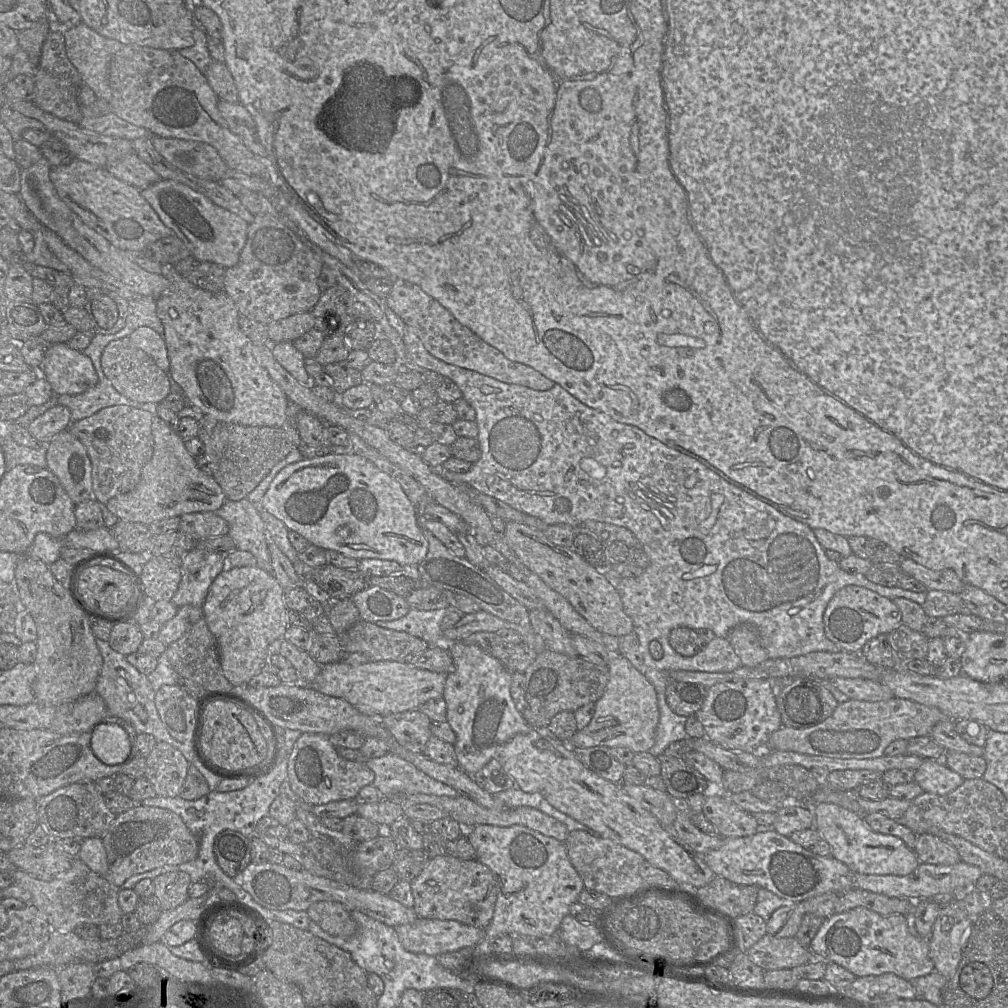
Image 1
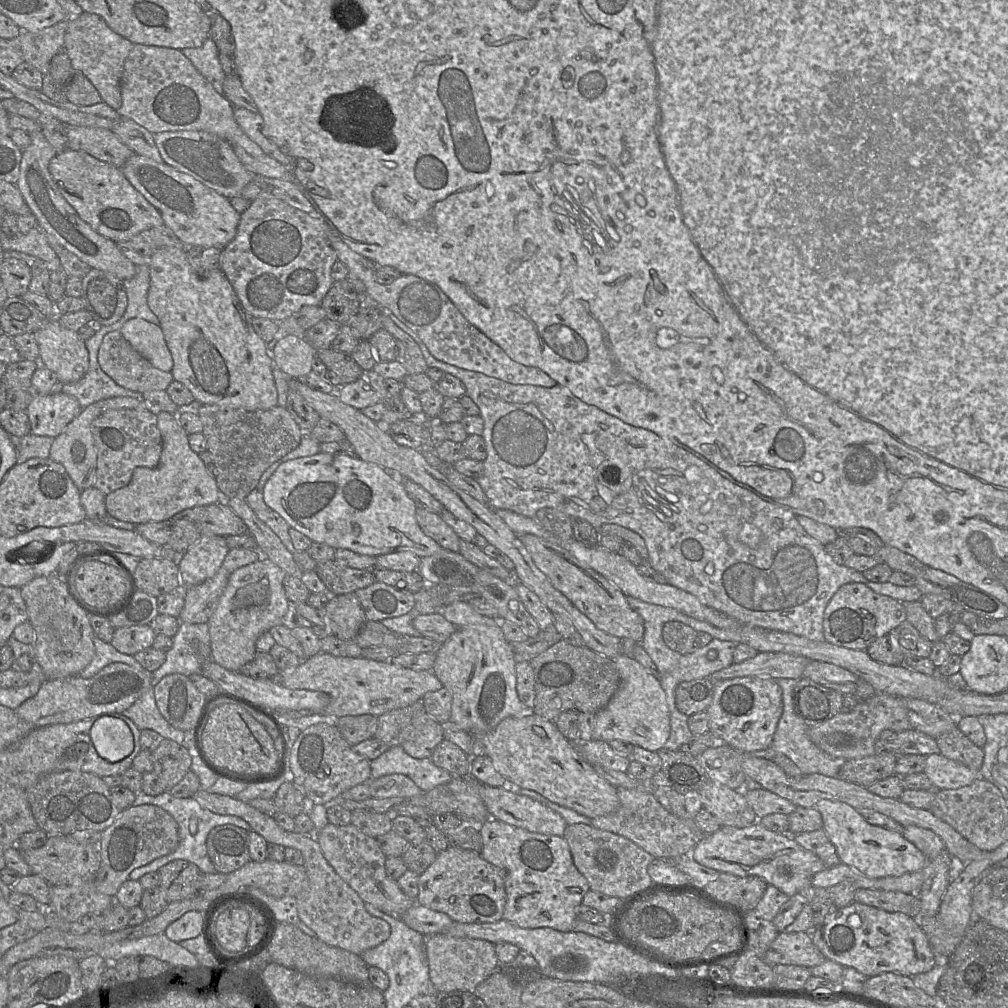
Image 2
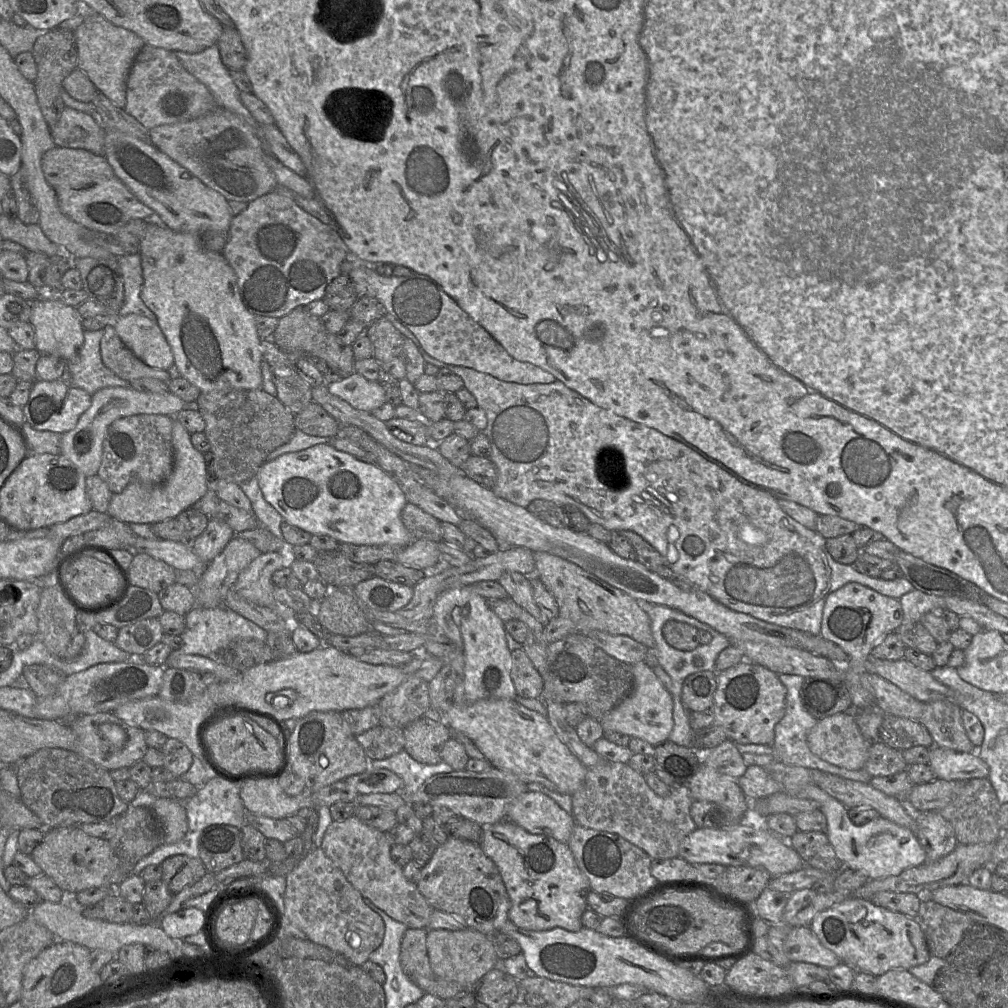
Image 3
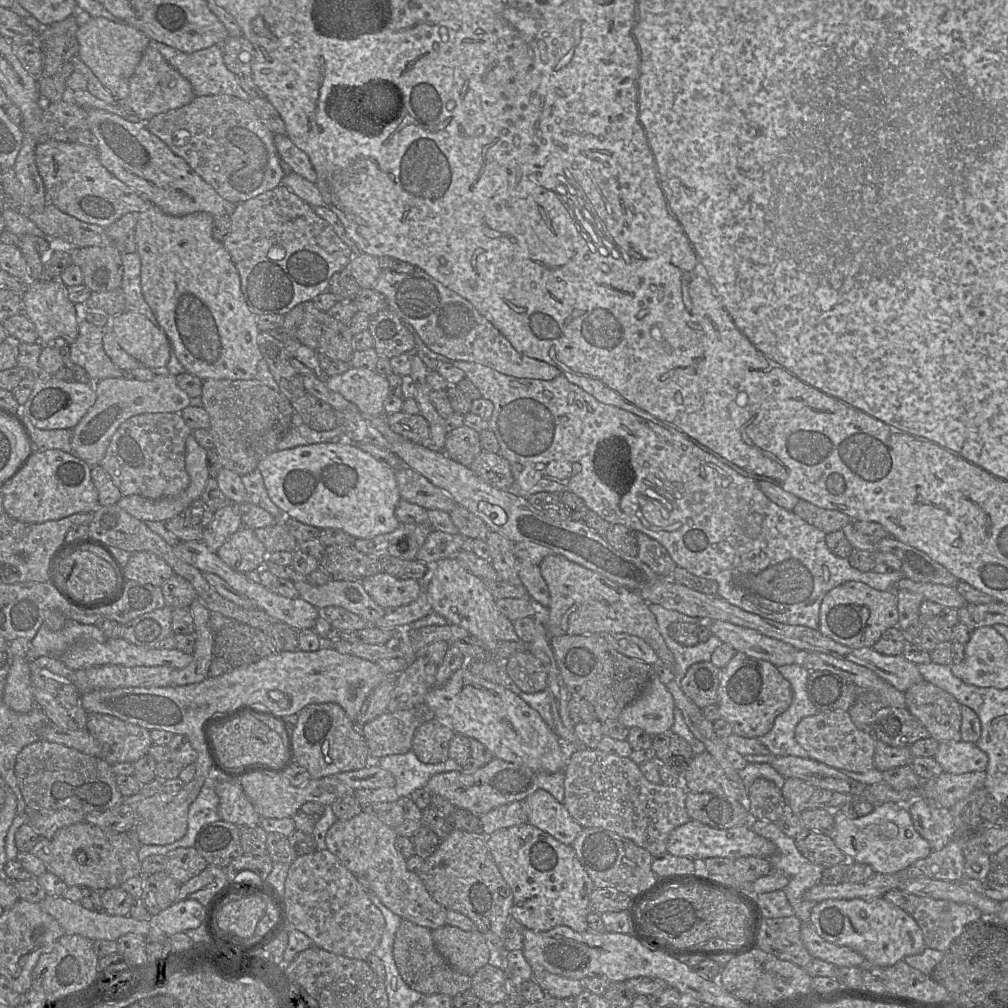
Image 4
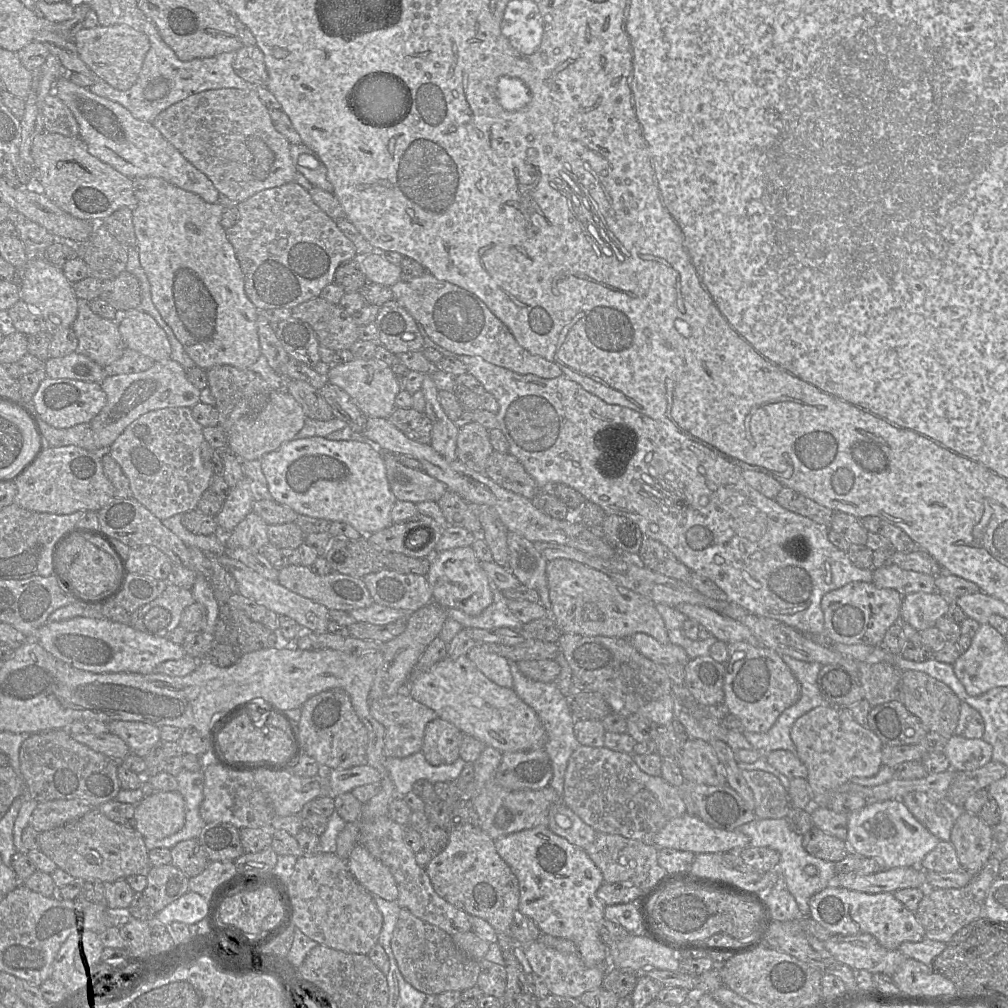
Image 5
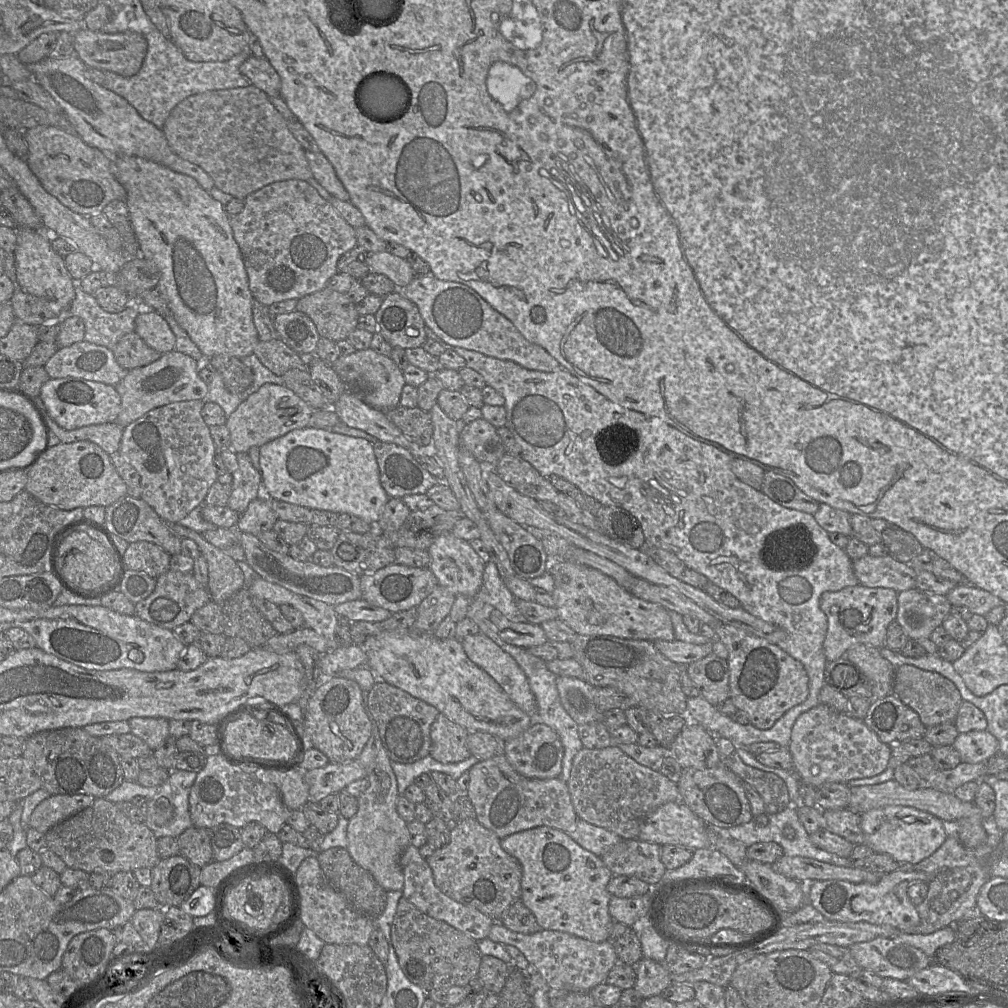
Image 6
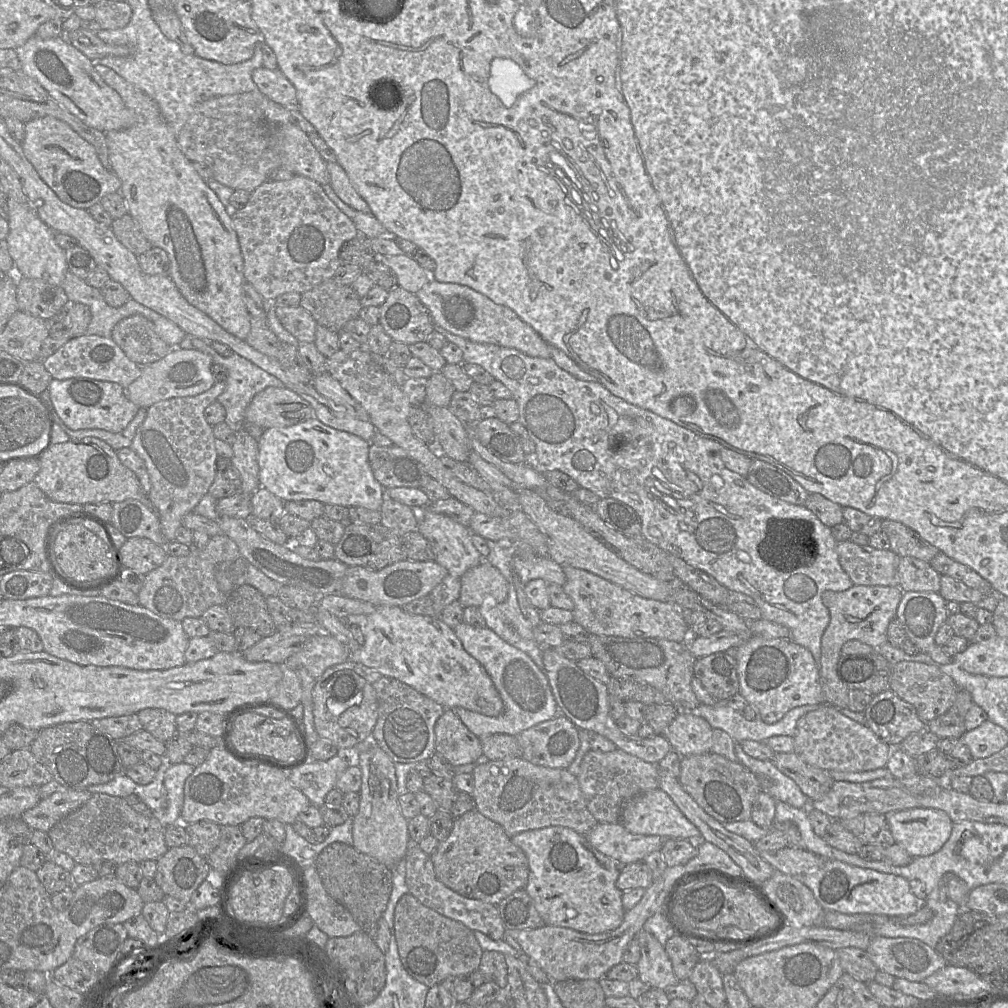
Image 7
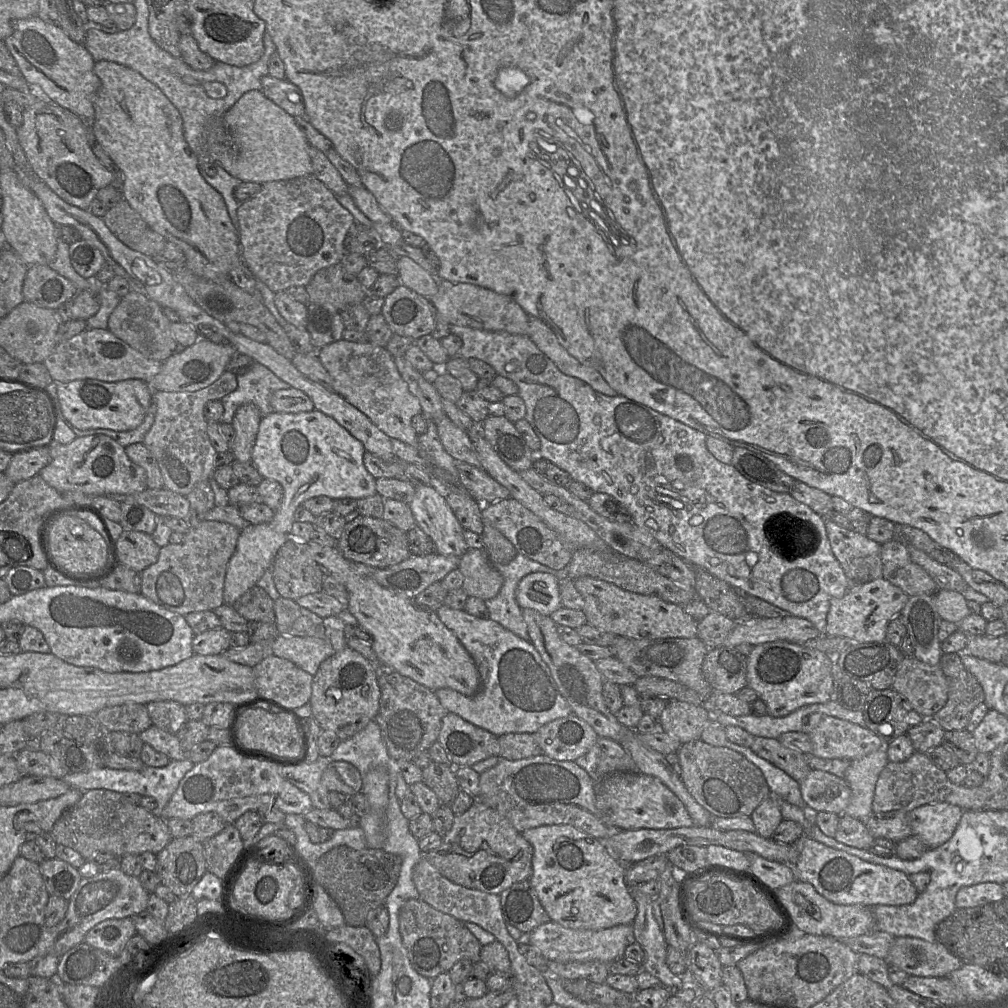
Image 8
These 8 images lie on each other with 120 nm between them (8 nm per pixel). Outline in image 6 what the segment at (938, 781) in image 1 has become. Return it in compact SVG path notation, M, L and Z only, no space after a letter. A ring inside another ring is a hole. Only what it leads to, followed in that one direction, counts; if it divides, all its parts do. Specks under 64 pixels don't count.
M987 730L959 733L952 746L963 763L985 763L999 753L999 741Z

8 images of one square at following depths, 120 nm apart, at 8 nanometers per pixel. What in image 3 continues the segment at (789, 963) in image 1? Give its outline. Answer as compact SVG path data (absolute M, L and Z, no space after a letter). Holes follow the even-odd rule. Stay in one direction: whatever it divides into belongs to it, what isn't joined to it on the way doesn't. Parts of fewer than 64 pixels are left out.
M800 926L790 929L783 951L791 962L806 962L831 969L842 963L831 950L824 947L810 927Z

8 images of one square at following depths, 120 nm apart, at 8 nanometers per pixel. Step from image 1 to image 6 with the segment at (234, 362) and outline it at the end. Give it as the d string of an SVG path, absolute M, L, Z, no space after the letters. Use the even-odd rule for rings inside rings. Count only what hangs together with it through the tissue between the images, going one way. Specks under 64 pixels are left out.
M113 157L113 169L116 179L126 190L125 201L141 255L152 261L160 271L160 280L153 289L157 289L166 301L178 325L208 358L225 354L241 359L253 354L260 341L253 322L254 298L225 205L214 199L191 176L142 157Z

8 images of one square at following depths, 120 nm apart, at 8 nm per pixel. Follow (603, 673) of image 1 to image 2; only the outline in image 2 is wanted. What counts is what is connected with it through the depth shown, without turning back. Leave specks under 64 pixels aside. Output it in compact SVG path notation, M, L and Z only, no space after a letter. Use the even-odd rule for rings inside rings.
M564 639L532 658L530 663L535 681L532 713L549 721L567 710L596 714L608 704L620 685L614 659L586 646L574 646Z

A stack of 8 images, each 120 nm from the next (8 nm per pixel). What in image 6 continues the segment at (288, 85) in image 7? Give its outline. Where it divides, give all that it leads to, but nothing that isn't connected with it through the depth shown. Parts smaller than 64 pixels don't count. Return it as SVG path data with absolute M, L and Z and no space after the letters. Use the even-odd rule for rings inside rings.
M251 55L240 66L241 73L253 86L264 91L268 97L281 96L281 78L266 56Z

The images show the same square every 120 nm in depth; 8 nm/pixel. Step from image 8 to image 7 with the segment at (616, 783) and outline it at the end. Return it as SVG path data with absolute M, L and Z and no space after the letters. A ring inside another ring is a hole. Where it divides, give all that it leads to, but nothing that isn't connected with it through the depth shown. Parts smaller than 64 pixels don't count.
M660 788L638 795L622 808L620 823L632 834L653 835L668 839L702 841L700 831L675 805L673 800Z

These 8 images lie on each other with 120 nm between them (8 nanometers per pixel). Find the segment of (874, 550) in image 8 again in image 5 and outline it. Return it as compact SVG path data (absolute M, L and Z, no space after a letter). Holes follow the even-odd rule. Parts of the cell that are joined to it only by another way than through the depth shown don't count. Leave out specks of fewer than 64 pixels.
M895 564L873 569L872 573L872 583L877 588L895 589L902 596L916 592L936 593L933 575L904 570Z

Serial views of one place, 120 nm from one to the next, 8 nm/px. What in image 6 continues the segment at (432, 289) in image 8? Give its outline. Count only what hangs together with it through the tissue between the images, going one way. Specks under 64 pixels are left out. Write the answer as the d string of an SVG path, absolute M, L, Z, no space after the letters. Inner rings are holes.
M387 251L370 254L369 267L370 272L384 274L391 279L396 289L403 289L415 278L415 272L406 259Z

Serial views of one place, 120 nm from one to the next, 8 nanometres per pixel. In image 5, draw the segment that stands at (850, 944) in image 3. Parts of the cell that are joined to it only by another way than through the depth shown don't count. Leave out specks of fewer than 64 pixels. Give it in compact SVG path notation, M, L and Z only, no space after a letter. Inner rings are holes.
M829 885L810 898L809 916L832 933L832 935L853 936L857 934L871 934L887 950L896 950L904 942L921 942L926 938L925 930L916 919L915 912L908 910L895 898L893 893L888 892L867 894L848 890L838 885Z

